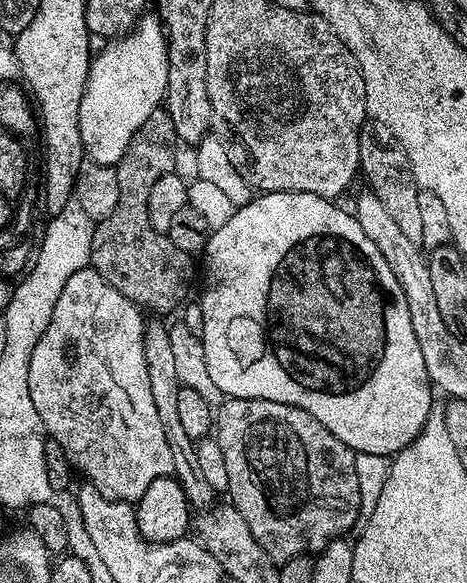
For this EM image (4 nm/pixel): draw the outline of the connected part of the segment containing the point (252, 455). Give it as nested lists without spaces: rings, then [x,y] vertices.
[[[231,399],[217,408],[216,411],[216,438],[220,445],[220,450],[224,453],[224,466],[228,469],[228,498],[240,517],[248,521],[248,529],[252,529],[252,537],[260,541],[260,545],[272,557],[274,562],[281,565],[297,555],[310,555],[311,553],[321,553],[333,539],[343,538],[346,531],[353,532],[358,523],[358,510],[360,509],[361,497],[360,486],[356,479],[356,453],[340,437],[336,437],[312,413],[304,413],[304,409],[296,409],[292,405],[284,405],[276,401],[264,401],[263,399]]]

